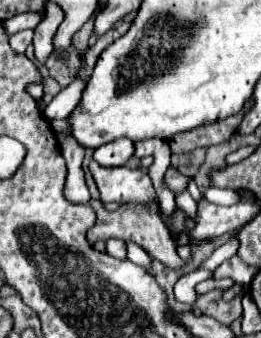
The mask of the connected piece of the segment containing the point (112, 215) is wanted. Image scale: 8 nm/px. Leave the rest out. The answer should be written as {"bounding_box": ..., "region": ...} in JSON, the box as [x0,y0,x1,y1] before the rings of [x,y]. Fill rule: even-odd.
{"bounding_box":[88,199,186,270],"region":[[[91,199],[91,207],[96,213],[96,224],[88,230],[88,242],[90,246],[94,246],[98,240],[110,240],[110,238],[118,238],[121,240],[132,240],[137,244],[140,244],[154,260],[162,262],[166,268],[170,270],[178,270],[182,268],[186,262],[178,256],[176,252],[176,244],[174,240],[170,238],[170,232],[168,228],[164,226],[164,222],[160,220],[158,216],[158,208],[156,206],[142,206],[142,204],[124,204],[120,210],[116,212],[108,212],[108,210],[101,210],[99,206],[99,200]]]}

